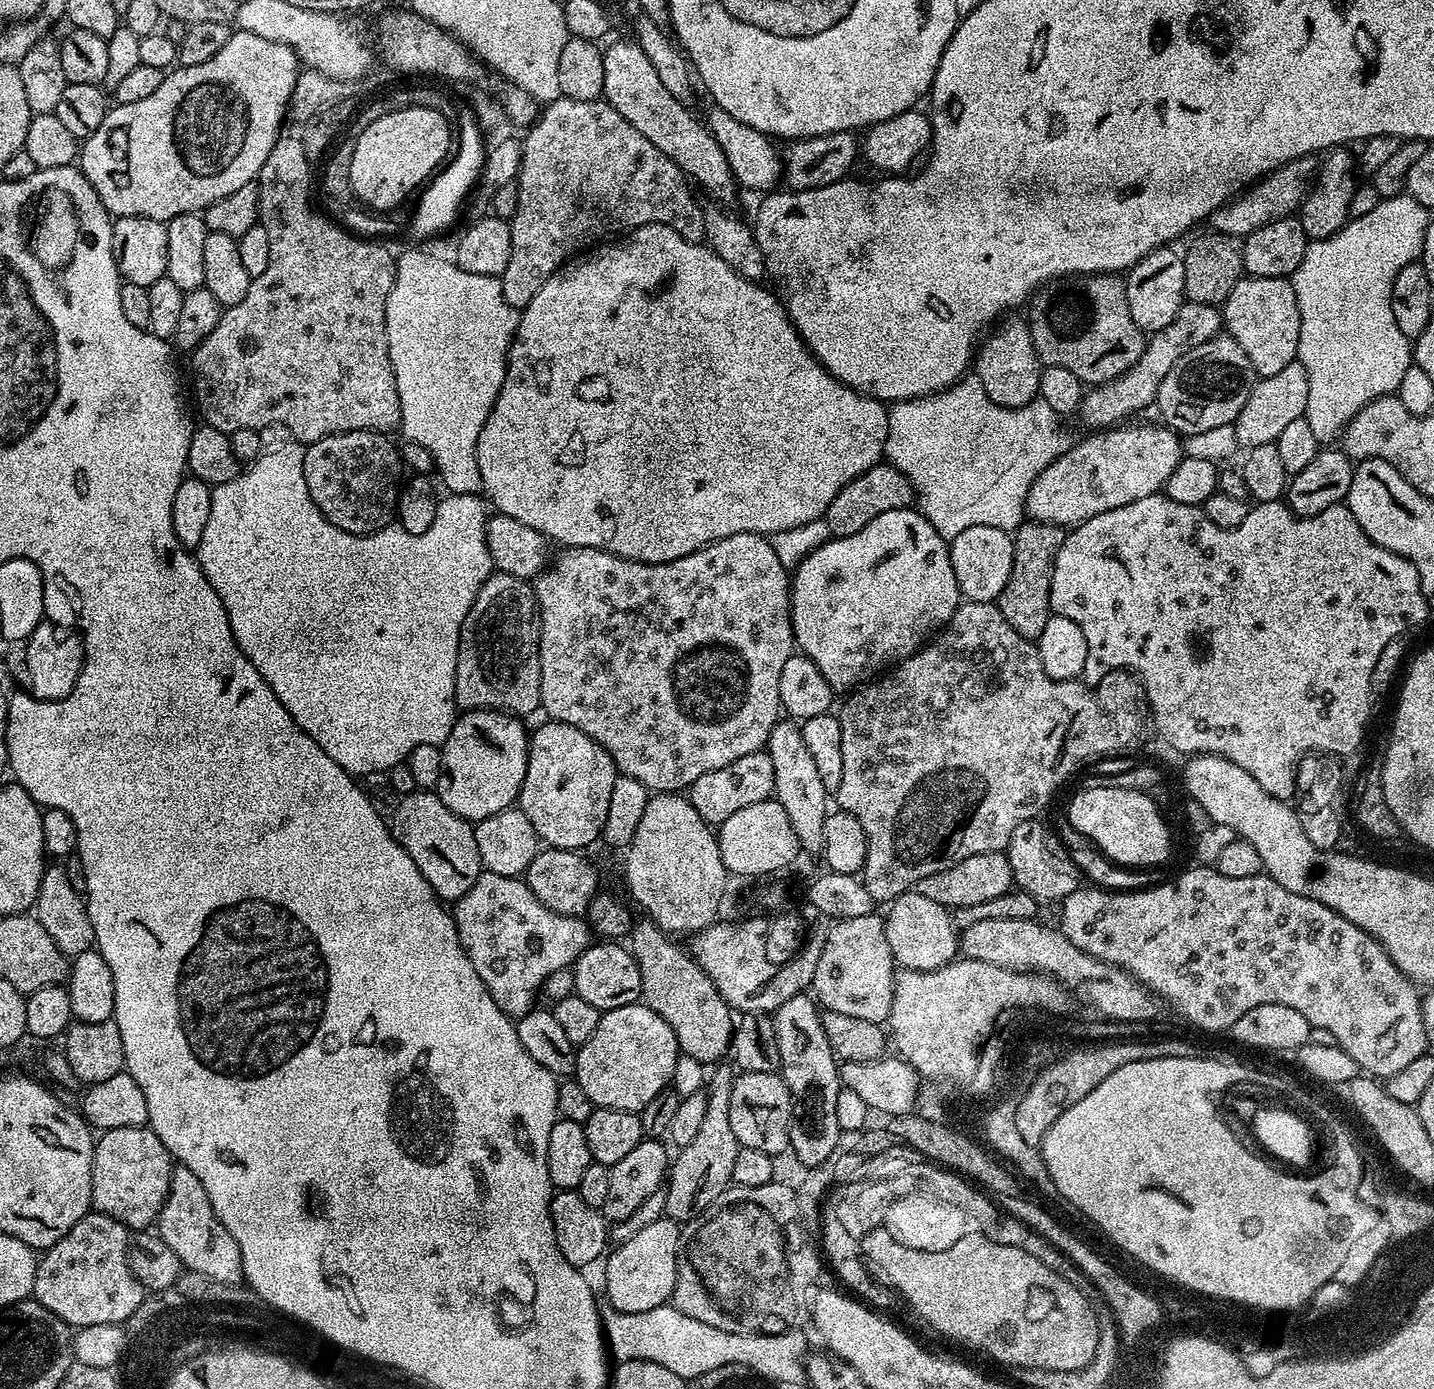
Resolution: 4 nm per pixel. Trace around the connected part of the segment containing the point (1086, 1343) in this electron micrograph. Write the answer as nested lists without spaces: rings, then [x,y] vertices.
[[[870,1230],[865,1234],[865,1242],[862,1245],[862,1255],[870,1269],[871,1275],[881,1284],[894,1290],[895,1295],[901,1301],[904,1300],[933,1328],[941,1332],[948,1340],[957,1340],[968,1348],[977,1348],[985,1352],[992,1360],[1005,1364],[1008,1368],[1019,1370],[1021,1368],[1037,1368],[1038,1370],[1050,1370],[1051,1372],[1073,1372],[1086,1368],[1094,1358],[1098,1350],[1098,1338],[1100,1337],[1100,1320],[1094,1309],[1093,1301],[1089,1300],[1075,1283],[1067,1275],[1060,1280],[1048,1272],[1048,1268],[1040,1268],[1032,1256],[1024,1256],[1024,1252],[1012,1252],[1012,1248],[996,1248],[996,1244],[988,1244],[988,1240],[964,1240],[964,1244],[956,1244],[952,1252],[940,1252],[940,1256],[924,1256],[924,1252],[908,1252],[908,1248],[900,1248],[900,1244],[892,1241],[885,1232]]]

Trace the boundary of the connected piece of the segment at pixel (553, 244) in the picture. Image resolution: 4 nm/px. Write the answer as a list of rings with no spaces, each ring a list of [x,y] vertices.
[[[563,98],[553,100],[552,103],[543,105],[536,120],[527,126],[523,134],[525,136],[522,136],[520,145],[520,174],[514,181],[518,186],[518,206],[510,221],[512,226],[510,266],[506,266],[506,270],[498,277],[502,286],[502,294],[506,302],[510,302],[512,308],[517,310],[525,308],[530,298],[534,298],[534,294],[542,290],[542,282],[546,282],[546,278],[550,278],[577,254],[591,249],[597,242],[607,241],[617,234],[627,234],[634,228],[641,228],[647,224],[661,224],[670,226],[670,230],[677,232],[683,240],[703,241],[704,210],[696,205],[696,200],[692,197],[691,190],[688,189],[689,181],[684,173],[670,158],[666,158],[666,154],[662,154],[662,150],[658,150],[658,146],[654,146],[654,142],[650,142],[650,138],[642,138],[642,134],[638,134],[638,130],[634,130],[634,126],[630,126],[630,122],[626,122],[626,118],[622,118],[622,114],[618,114],[618,110],[614,110],[614,106],[610,106],[607,100],[603,98],[599,100],[565,100]]]

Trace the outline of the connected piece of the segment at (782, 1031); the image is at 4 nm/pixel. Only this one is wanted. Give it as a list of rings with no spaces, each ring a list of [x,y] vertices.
[[[801,994],[782,1002],[782,1006],[778,1006],[772,1016],[772,1025],[776,1031],[780,1055],[779,1075],[783,1076],[786,1086],[792,1092],[792,1125],[788,1131],[790,1152],[804,1163],[805,1169],[818,1167],[833,1159],[841,1133],[837,1117],[838,1094],[842,1087],[840,1064],[830,1050],[830,1042],[826,1042],[826,1030],[822,1030],[822,1012],[811,995]]]

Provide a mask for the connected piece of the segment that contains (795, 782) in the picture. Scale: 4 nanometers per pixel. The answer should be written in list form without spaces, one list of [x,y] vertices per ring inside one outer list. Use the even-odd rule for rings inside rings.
[[[788,718],[777,720],[768,739],[766,751],[770,762],[774,762],[774,798],[780,803],[782,810],[786,810],[786,818],[790,818],[790,826],[800,839],[801,849],[805,853],[823,853],[822,826],[826,826],[830,811],[830,793],[826,786],[822,786],[818,765],[814,763],[814,754],[810,754],[810,746],[806,746],[800,724]]]

